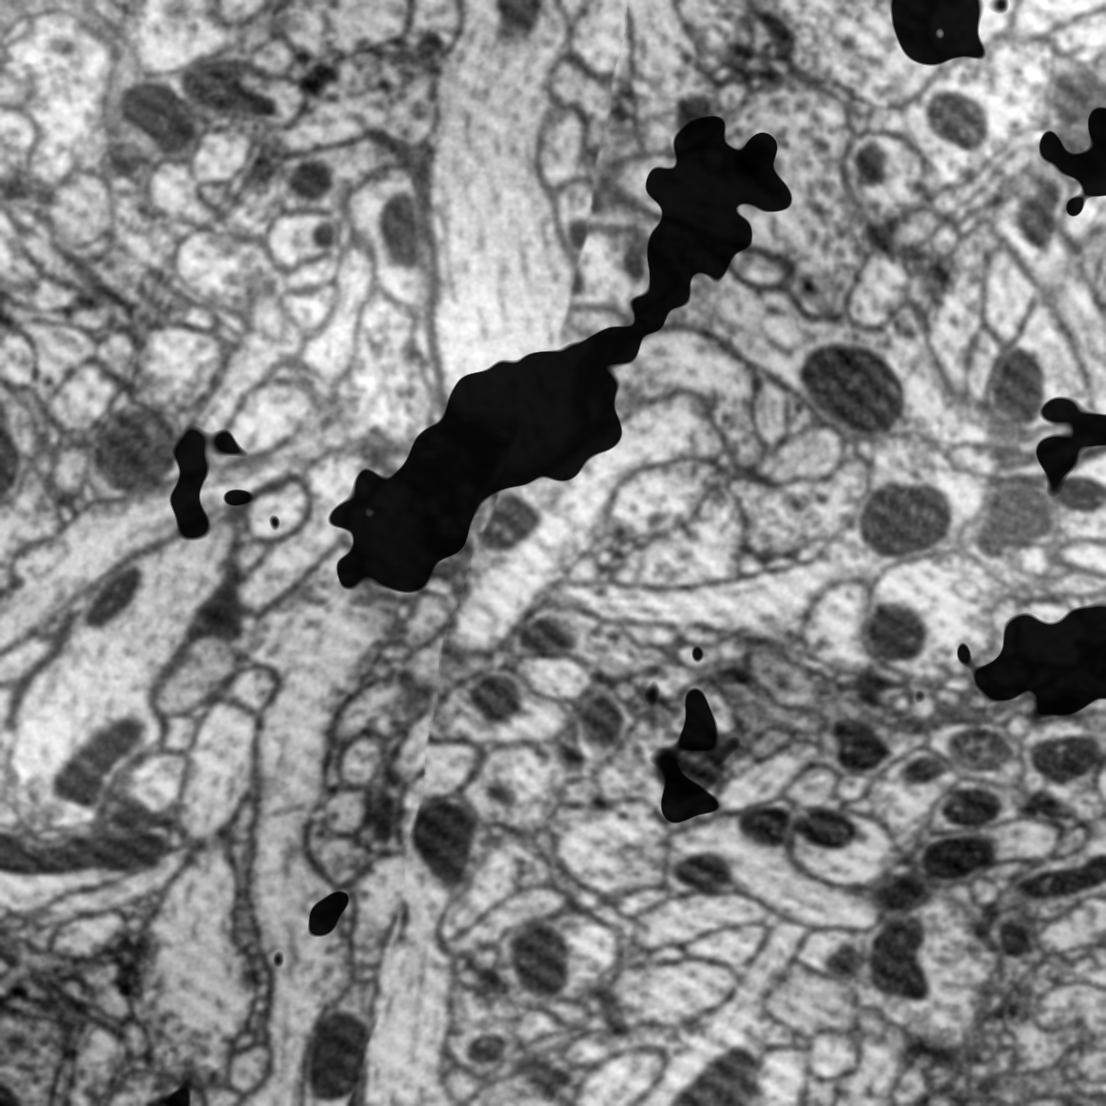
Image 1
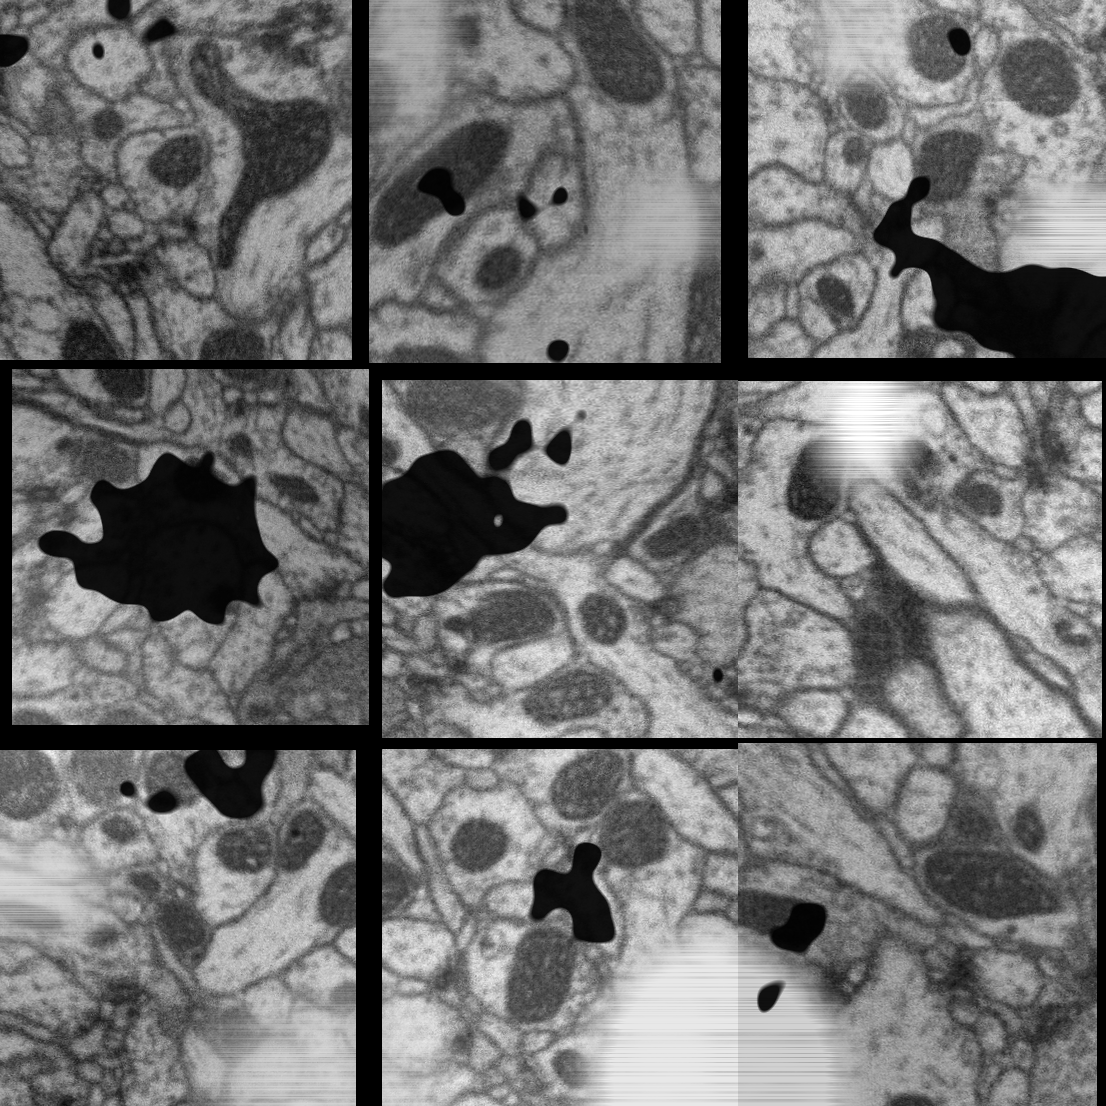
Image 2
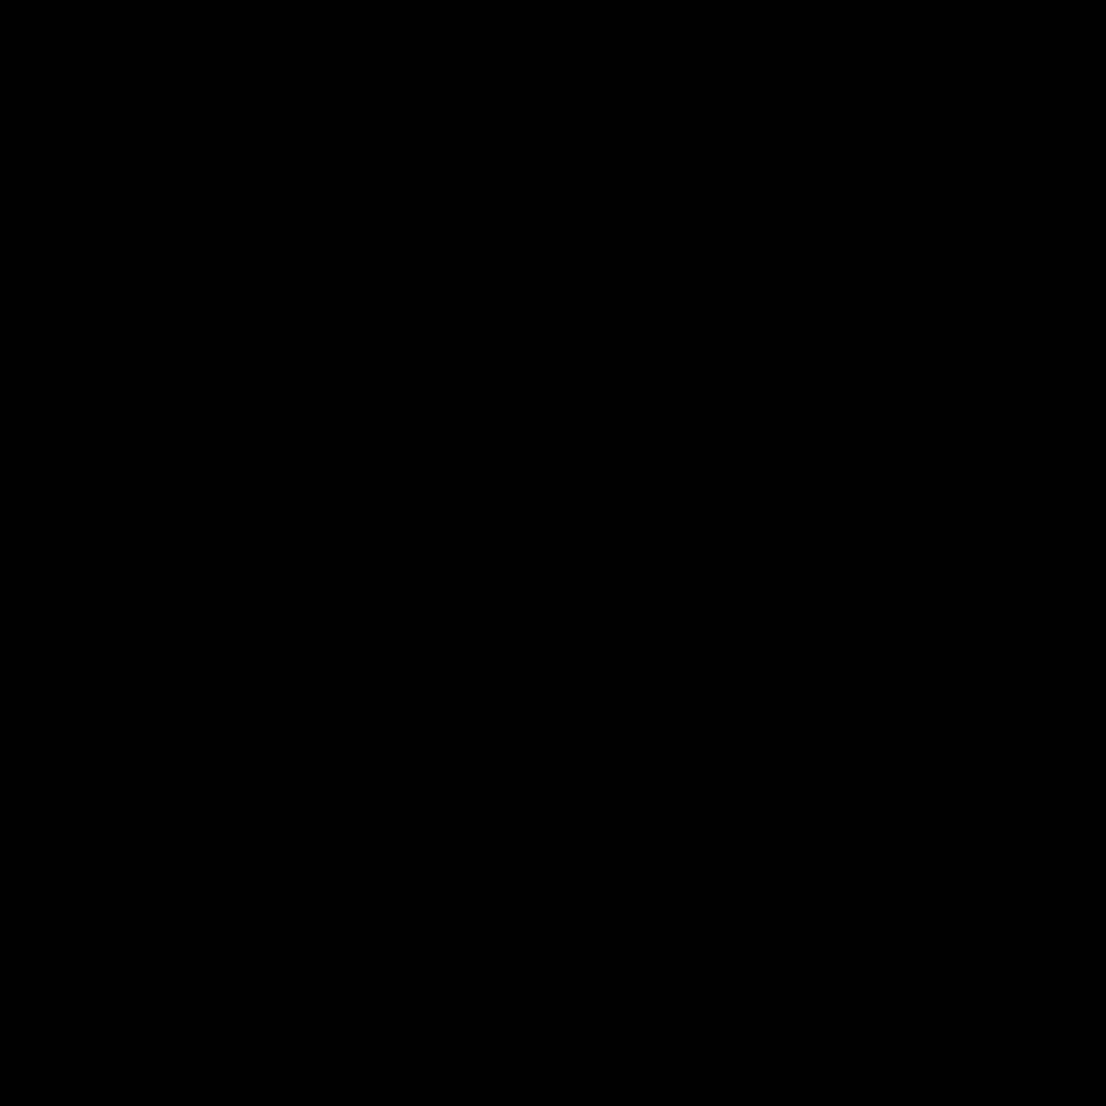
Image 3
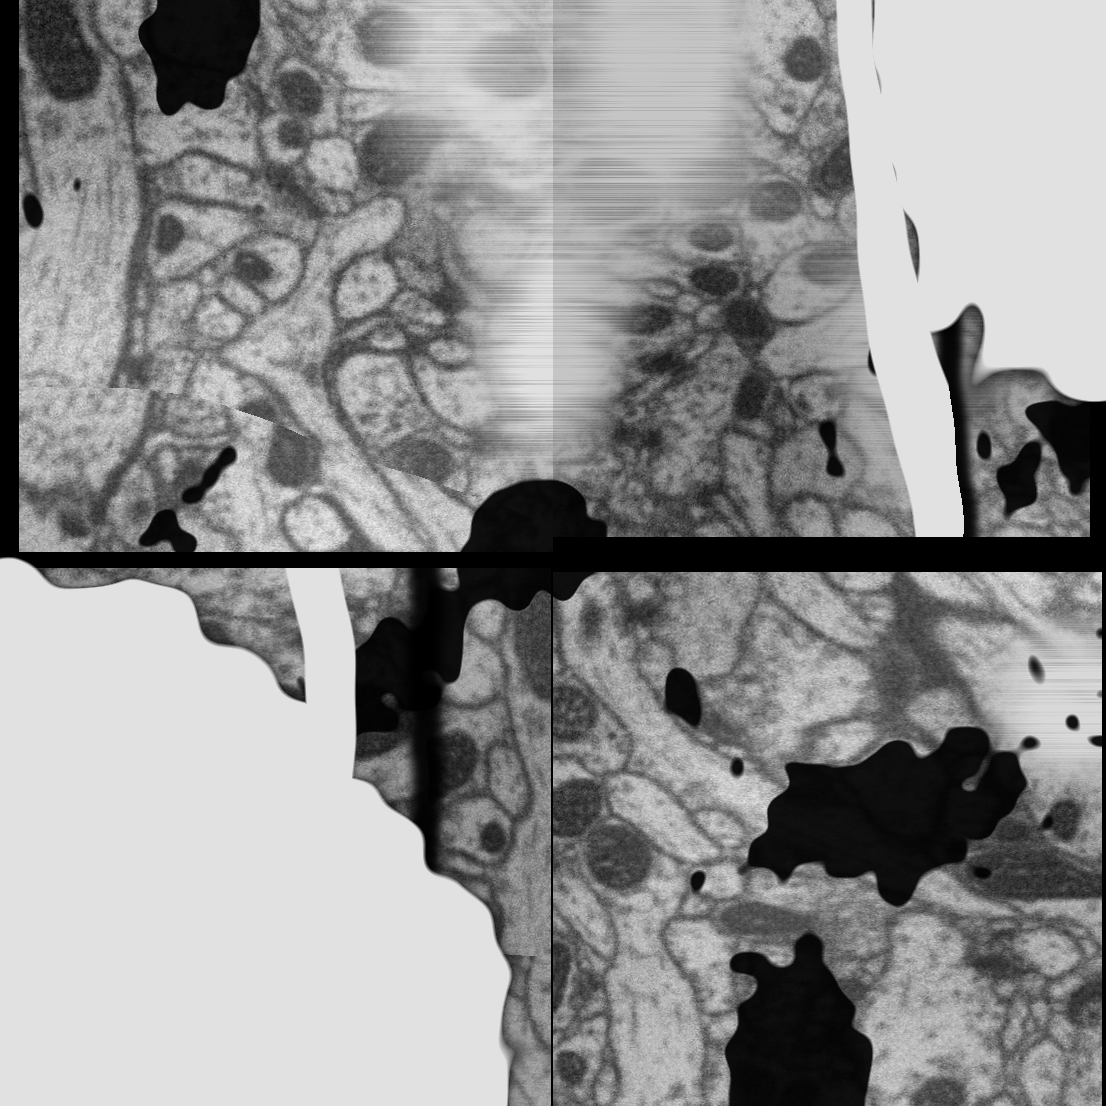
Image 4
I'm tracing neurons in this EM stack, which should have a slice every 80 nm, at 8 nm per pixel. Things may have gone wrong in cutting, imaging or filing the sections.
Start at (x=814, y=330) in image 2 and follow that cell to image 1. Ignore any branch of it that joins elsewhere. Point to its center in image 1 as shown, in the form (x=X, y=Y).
(x=325, y=270)

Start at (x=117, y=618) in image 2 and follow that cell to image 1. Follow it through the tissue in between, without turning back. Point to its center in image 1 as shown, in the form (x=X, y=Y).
(x=1004, y=616)

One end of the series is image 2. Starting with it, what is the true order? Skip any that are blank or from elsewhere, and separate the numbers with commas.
2, 4, 1

